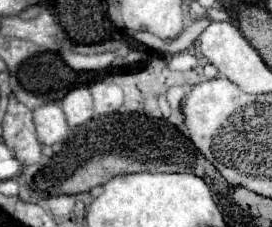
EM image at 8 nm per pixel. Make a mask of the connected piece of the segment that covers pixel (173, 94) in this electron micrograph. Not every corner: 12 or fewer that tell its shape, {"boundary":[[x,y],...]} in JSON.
{"boundary":[[171,86],[167,102],[173,110],[179,110],[179,102],[187,92],[185,86]]}

